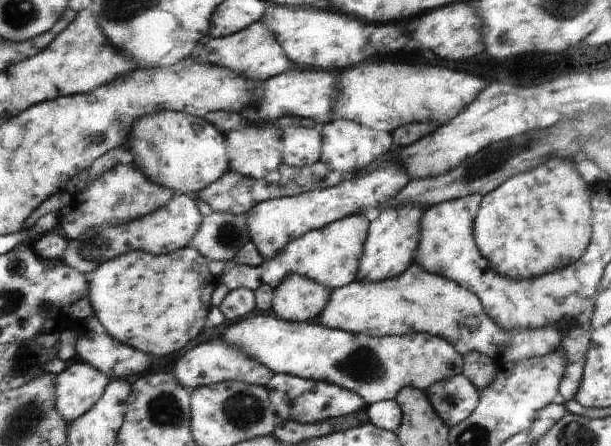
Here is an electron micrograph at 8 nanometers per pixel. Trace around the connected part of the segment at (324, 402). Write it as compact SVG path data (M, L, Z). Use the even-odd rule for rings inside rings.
M276 373L264 387L271 393L277 414L285 420L295 420L301 424L315 424L331 418L341 419L359 410L363 411L367 407L367 402L357 396L357 393L349 392L349 389L341 388L340 385L331 384L329 381Z

